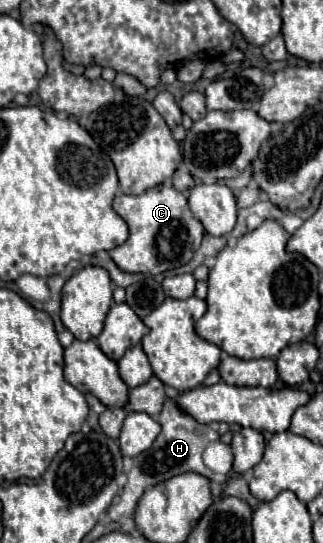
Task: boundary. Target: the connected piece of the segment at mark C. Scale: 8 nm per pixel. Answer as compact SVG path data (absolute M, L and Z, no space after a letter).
M162 183L144 191L140 195L118 193L112 203L114 211L128 223L130 237L110 251L110 257L126 273L164 273L166 269L176 269L186 265L194 251L200 247L204 237L202 223L192 215L186 197L172 187L172 183Z

